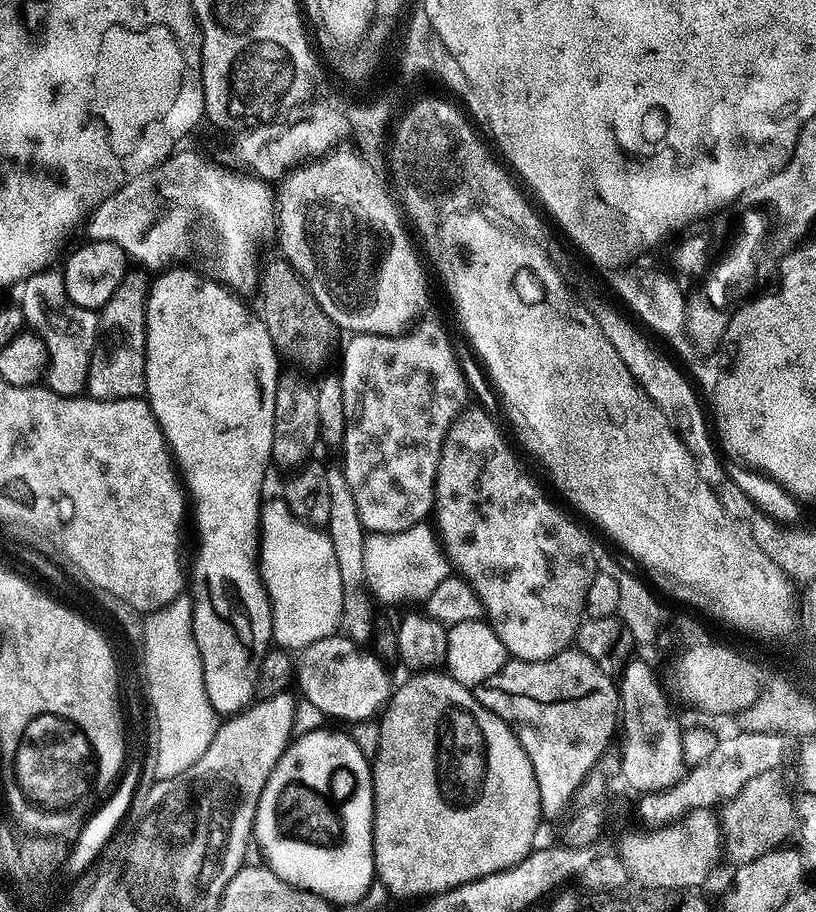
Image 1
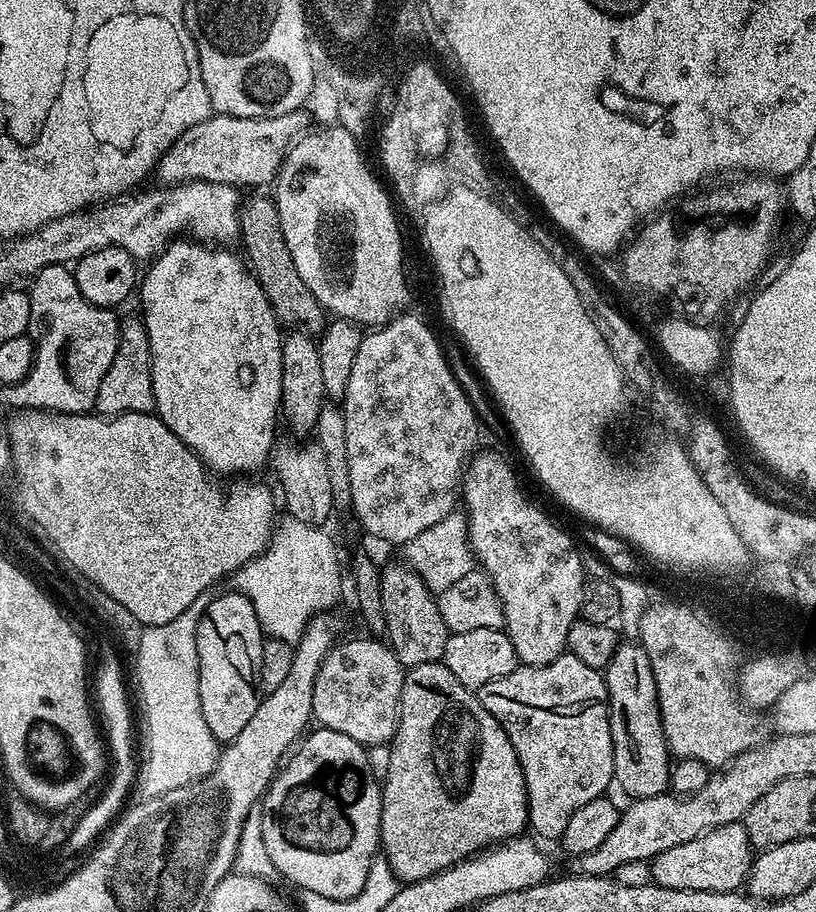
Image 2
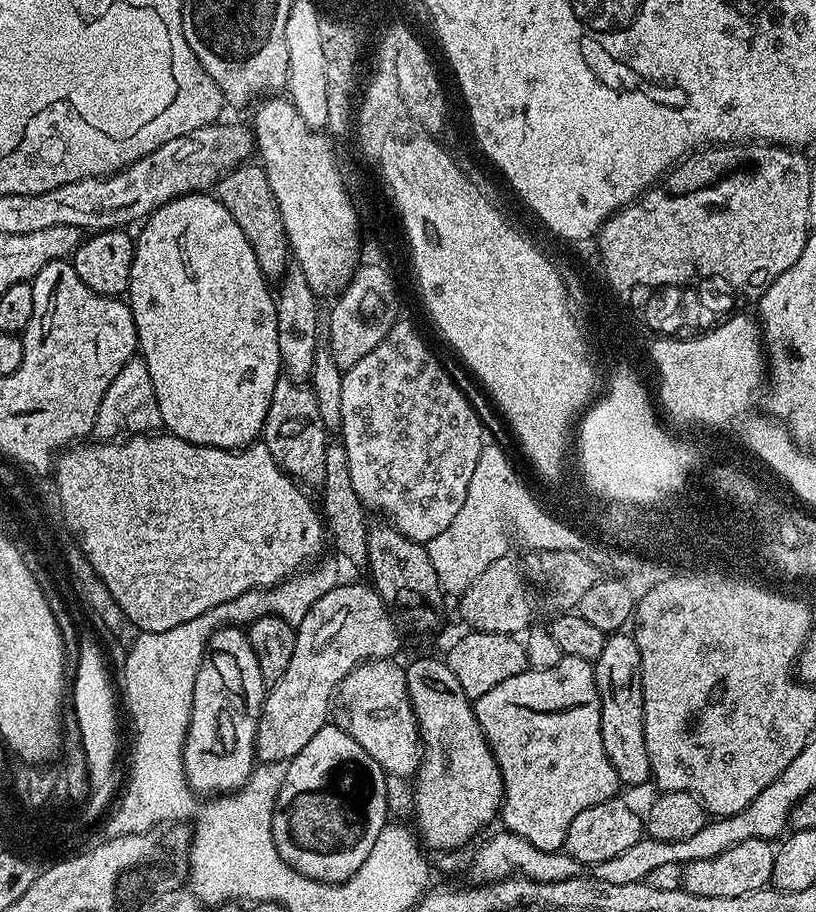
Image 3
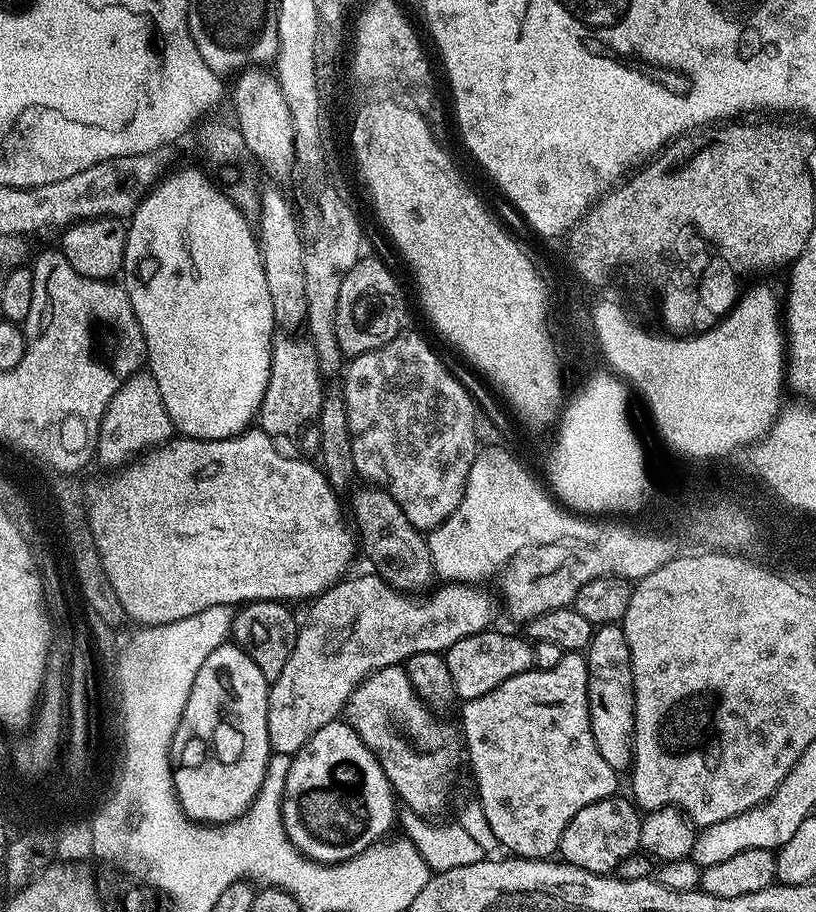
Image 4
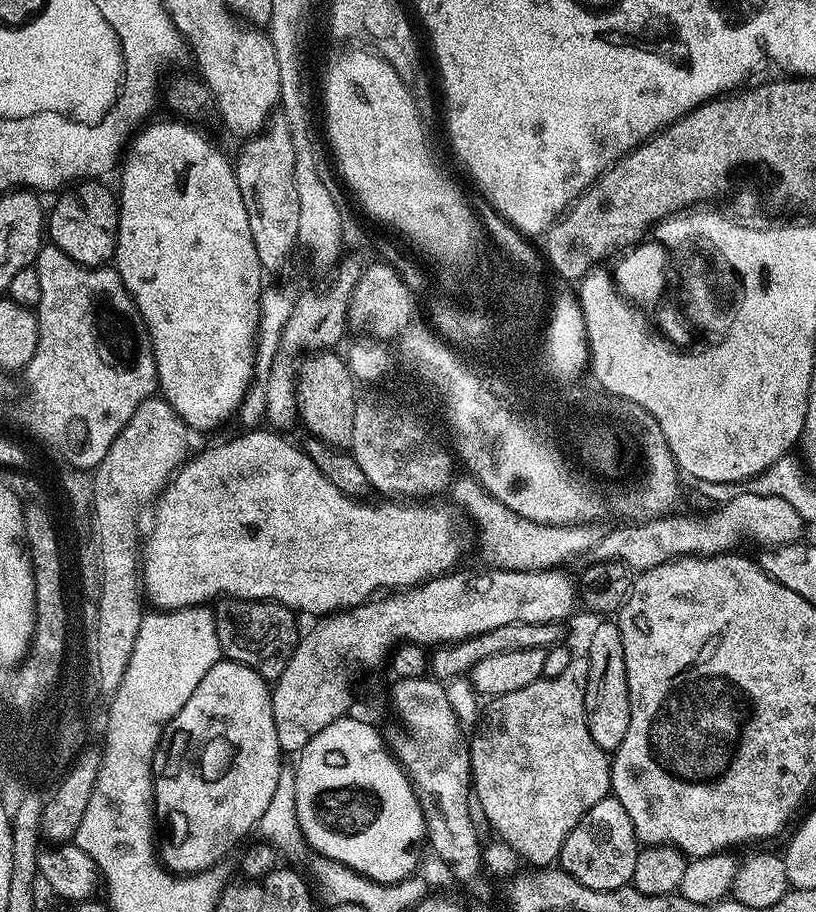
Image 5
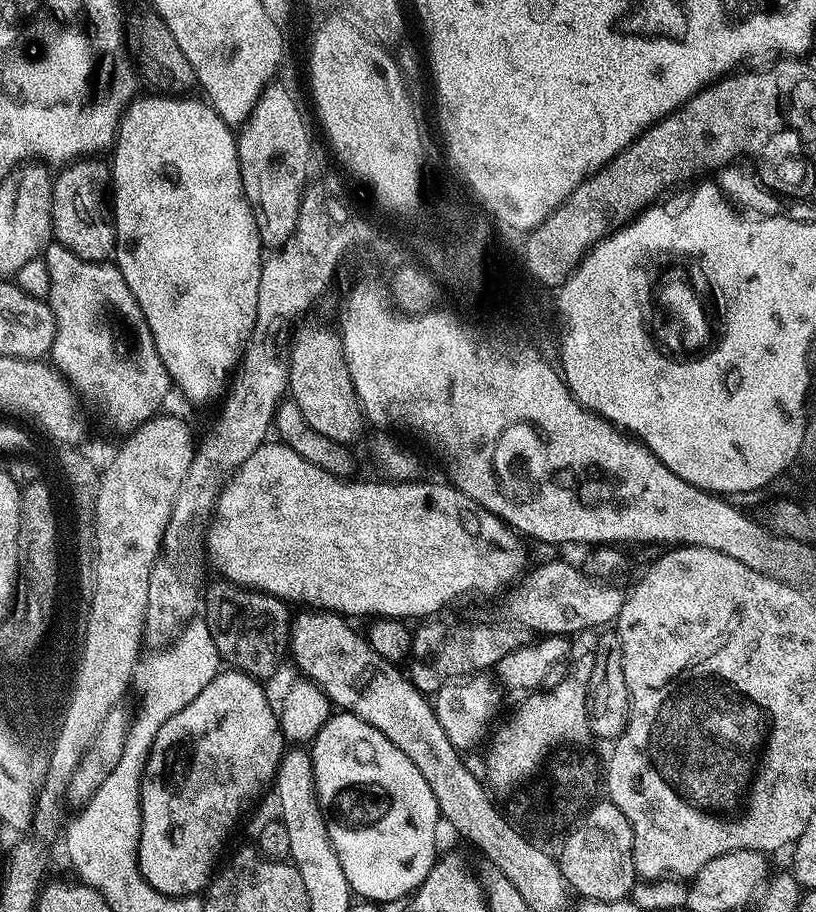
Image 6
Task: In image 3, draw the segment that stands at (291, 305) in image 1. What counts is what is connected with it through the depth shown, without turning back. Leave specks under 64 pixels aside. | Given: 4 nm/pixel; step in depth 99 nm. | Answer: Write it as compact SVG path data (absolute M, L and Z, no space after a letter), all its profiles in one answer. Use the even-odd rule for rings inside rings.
M245 162L236 168L231 168L215 184L214 195L222 202L222 206L226 206L226 210L230 210L230 218L234 218L234 222L242 226L242 234L246 234L246 242L250 242L254 258L258 258L258 266L264 279L269 282L279 281L290 267L290 249L282 214L278 210L274 190L270 190L270 178L266 178L263 164Z

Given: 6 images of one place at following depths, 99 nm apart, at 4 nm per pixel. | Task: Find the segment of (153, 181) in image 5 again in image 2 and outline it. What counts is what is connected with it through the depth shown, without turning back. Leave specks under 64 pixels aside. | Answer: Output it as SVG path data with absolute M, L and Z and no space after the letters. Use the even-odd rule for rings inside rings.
M177 238L155 257L147 265L148 273L143 273L138 284L138 297L140 304L144 307L142 319L148 331L148 341L150 342L150 354L152 355L152 389L156 406L155 415L160 421L171 430L191 452L196 453L196 457L204 463L204 467L213 473L225 472L228 478L237 474L252 474L255 468L260 468L269 463L277 439L276 420L278 424L278 413L281 411L280 395L282 394L282 328L276 319L274 310L262 290L262 286L246 267L245 261L239 255L228 252L227 247L212 246L207 243L197 242L191 238Z

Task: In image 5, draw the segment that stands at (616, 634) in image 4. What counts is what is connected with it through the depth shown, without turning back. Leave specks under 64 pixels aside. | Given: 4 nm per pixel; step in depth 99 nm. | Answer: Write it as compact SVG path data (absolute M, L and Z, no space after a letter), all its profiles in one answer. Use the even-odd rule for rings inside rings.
M612 618L601 620L604 621L588 636L588 681L584 709L590 738L598 742L602 751L612 754L618 746L622 746L622 738L626 738L626 729L630 727L630 690L626 682L626 658L619 623Z

